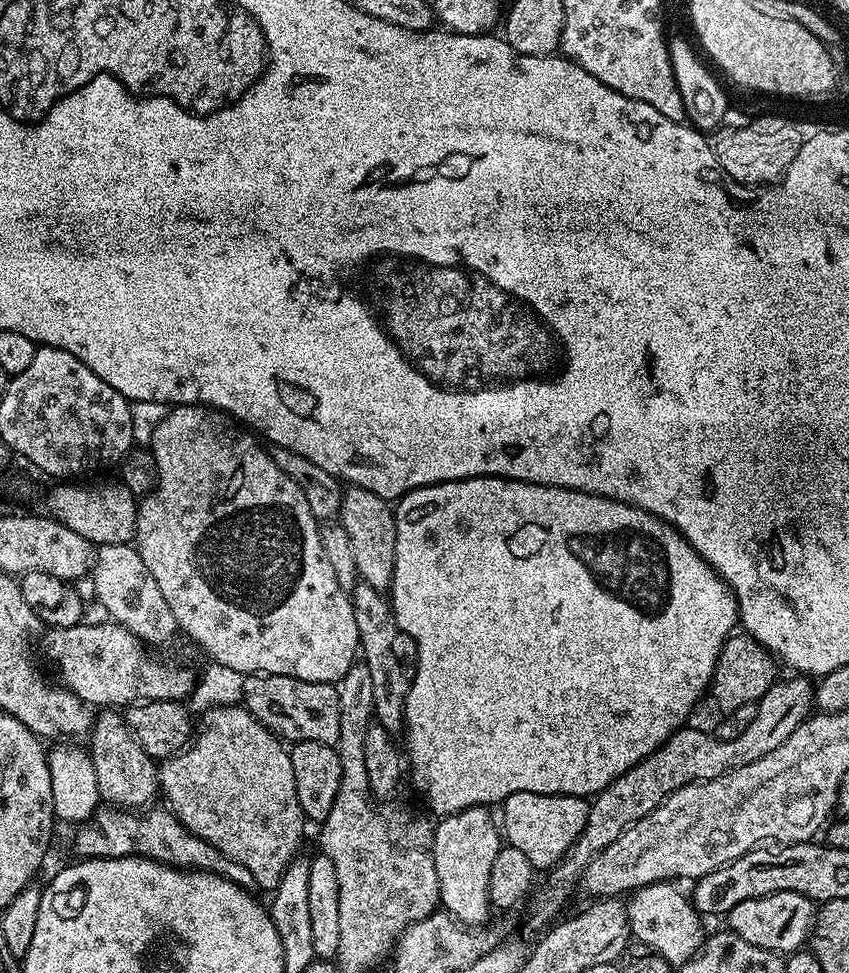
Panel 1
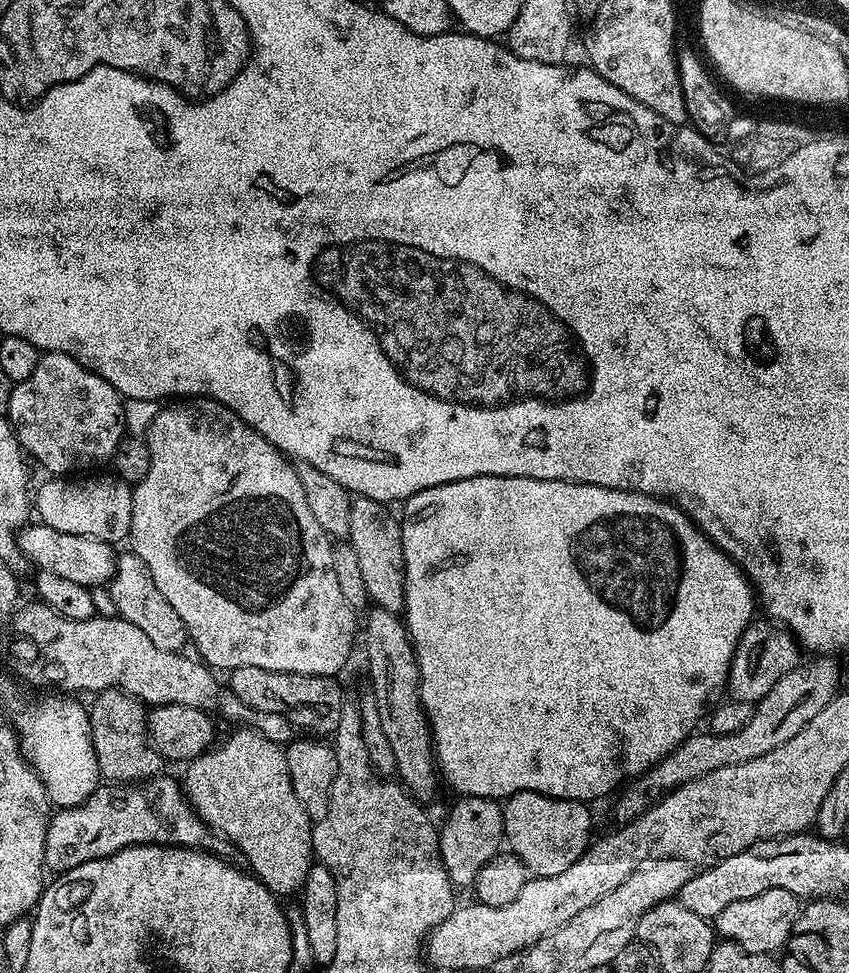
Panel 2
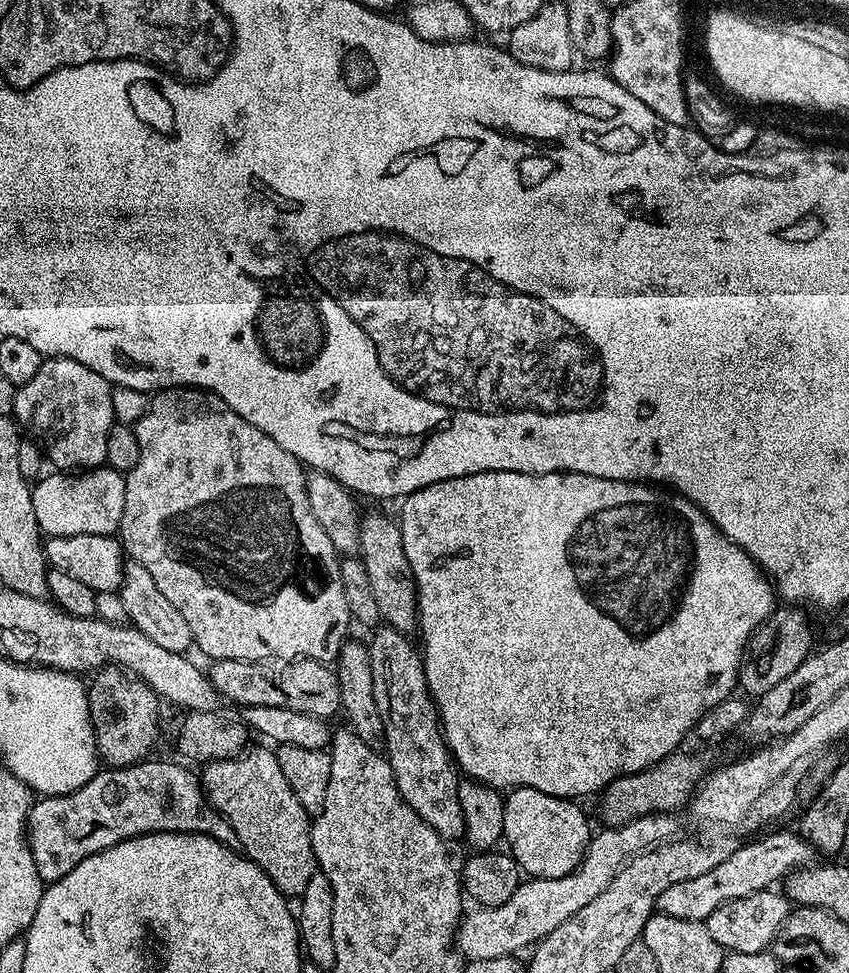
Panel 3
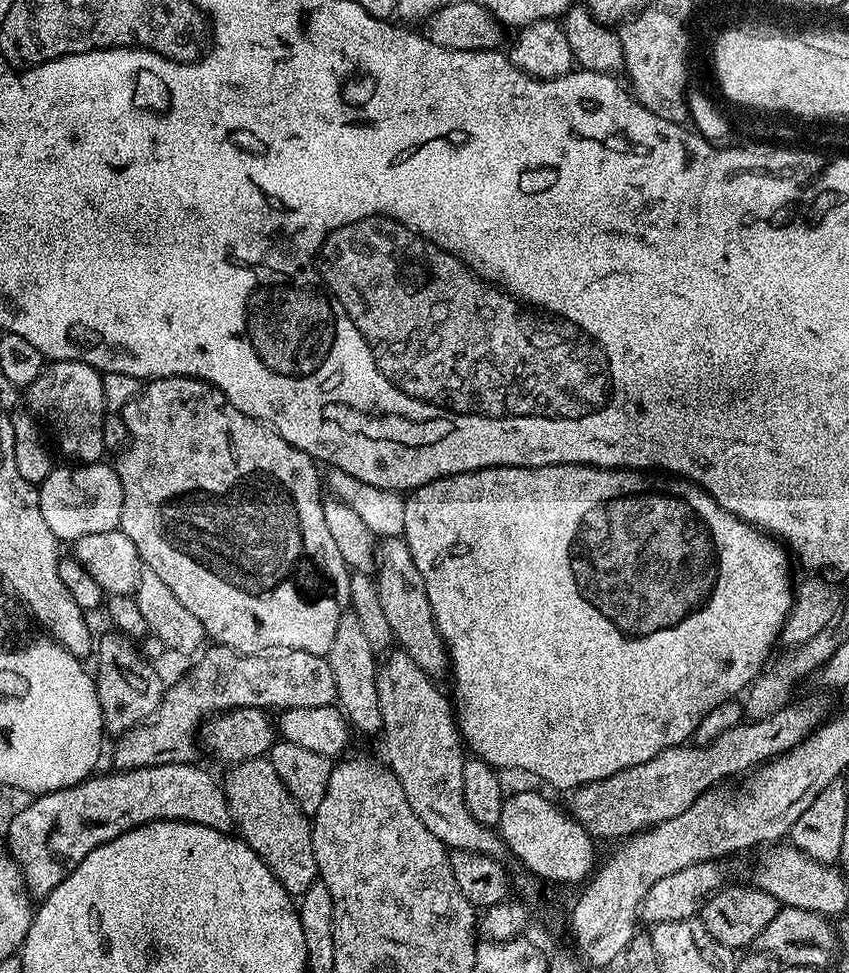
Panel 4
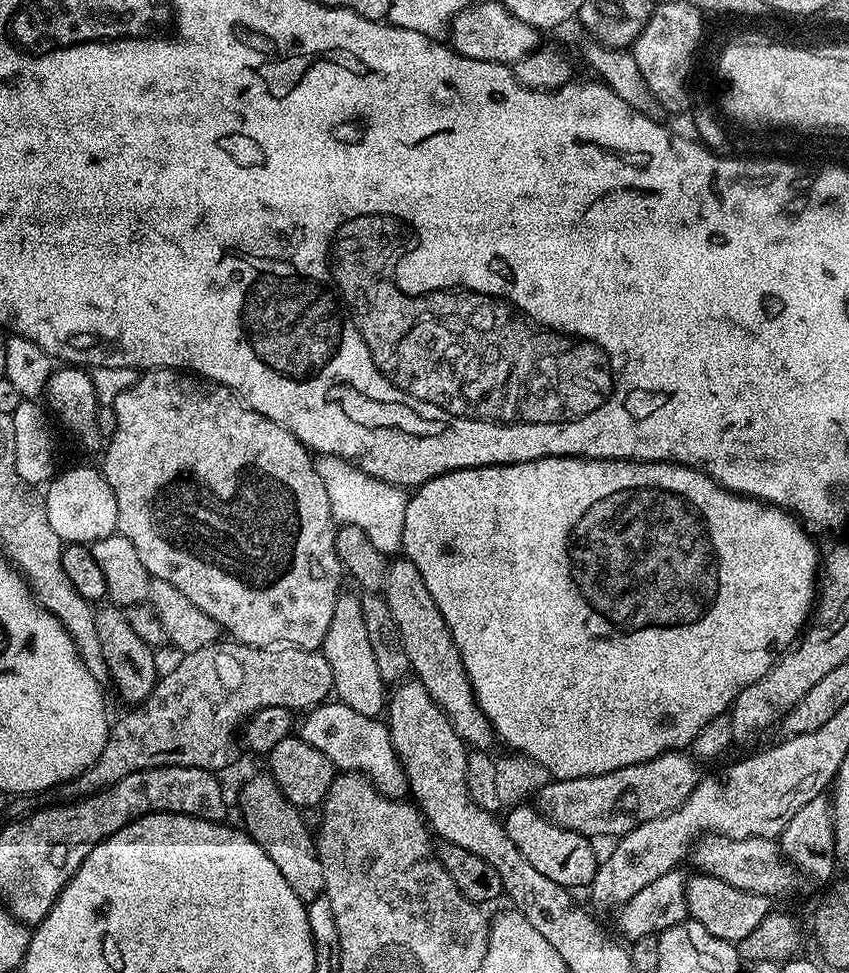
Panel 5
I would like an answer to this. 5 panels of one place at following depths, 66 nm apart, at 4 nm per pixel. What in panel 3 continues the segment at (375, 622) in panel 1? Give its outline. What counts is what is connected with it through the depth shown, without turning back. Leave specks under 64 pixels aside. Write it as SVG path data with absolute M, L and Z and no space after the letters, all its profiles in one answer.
M380 626L375 629L372 640L367 641L368 657L374 674L374 702L378 702L378 714L382 714L382 730L384 731L383 751L388 757L388 765L394 774L394 782L402 794L402 798L445 841L460 840L464 834L464 819L462 818L462 806L458 802L458 786L462 776L456 767L456 761L452 759L452 751L448 743L444 741L444 730L440 726L440 714L436 710L436 704L432 701L432 695L428 689L428 683L424 677L424 661L417 645L411 644L409 637L397 628Z

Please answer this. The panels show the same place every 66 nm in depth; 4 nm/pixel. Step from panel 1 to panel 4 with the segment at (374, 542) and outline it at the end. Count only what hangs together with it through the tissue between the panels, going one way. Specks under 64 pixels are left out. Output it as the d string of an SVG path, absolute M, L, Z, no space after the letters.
M385 536L376 545L376 570L374 573L374 579L376 585L378 586L378 602L382 602L382 611L386 614L386 619L390 621L390 630L392 631L393 641L403 651L410 654L410 658L414 658L414 662L418 662L418 666L422 666L422 670L427 676L433 678L440 678L440 675L447 673L449 671L450 665L448 662L448 649L444 646L444 639L440 637L440 631L436 629L436 623L432 620L432 611L430 610L430 602L428 601L428 595L426 594L426 586L422 582L422 574L418 574L418 566L414 566L414 558L410 554L410 546L404 541L403 536Z

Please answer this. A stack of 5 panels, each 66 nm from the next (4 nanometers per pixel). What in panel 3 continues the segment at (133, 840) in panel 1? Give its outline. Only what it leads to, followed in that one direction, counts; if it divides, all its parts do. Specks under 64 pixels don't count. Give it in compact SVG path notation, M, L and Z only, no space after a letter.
M149 758L128 768L108 768L97 771L86 786L74 790L65 796L45 796L37 799L28 811L28 845L34 854L34 862L38 866L38 874L45 882L61 880L78 862L106 850L123 840L135 836L145 836L151 832L189 832L202 834L222 842L228 848L239 849L238 834L222 818L222 814L208 801L204 795L201 777L191 772L191 767L183 763L171 764L168 760Z

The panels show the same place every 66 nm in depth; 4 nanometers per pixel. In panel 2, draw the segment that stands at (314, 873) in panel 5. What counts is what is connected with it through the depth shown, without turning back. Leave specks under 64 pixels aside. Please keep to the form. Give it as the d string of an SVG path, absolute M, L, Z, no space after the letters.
M237 727L228 737L187 761L188 768L182 775L184 795L192 803L192 809L218 836L225 836L242 854L246 854L246 865L257 880L261 880L277 898L299 893L306 882L306 874L314 863L312 851L312 825L314 823L302 810L290 782L290 770L286 766L284 748L270 742L253 728Z

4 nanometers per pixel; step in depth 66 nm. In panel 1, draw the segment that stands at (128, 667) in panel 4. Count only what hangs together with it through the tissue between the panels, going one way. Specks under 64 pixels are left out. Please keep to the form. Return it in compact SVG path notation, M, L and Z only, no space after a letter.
M104 710L101 712L104 713L95 717L90 733L90 741L92 740L90 755L94 762L94 778L98 778L98 790L100 791L101 801L105 805L115 806L121 810L143 809L145 806L151 805L155 801L152 799L157 799L158 796L157 761L153 760L150 754L146 754L146 750L142 750L142 746L134 738L134 734L130 730L127 719L121 713L120 716L116 713L119 711Z

